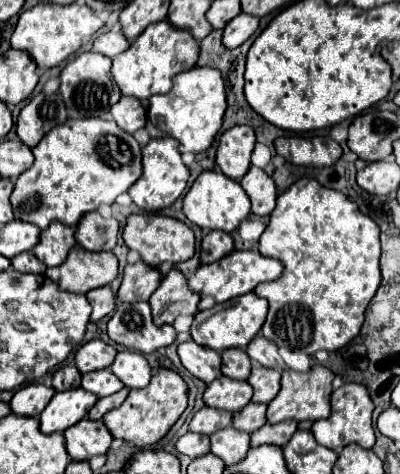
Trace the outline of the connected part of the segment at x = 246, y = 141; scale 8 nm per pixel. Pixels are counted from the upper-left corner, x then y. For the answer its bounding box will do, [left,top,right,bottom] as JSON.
[216,125,256,179]

